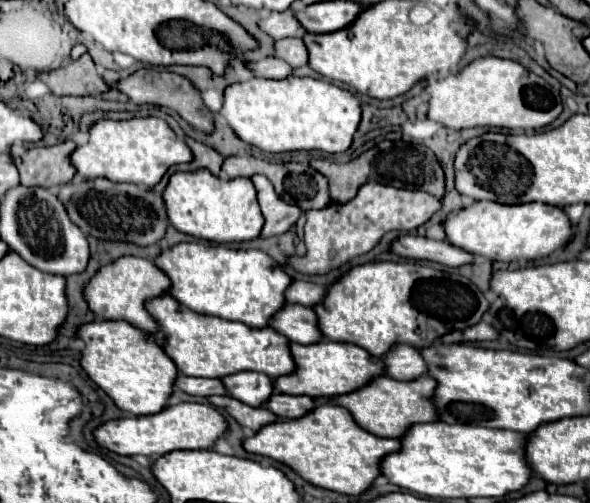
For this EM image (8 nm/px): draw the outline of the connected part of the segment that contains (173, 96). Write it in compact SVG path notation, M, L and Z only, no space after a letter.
M136 70L128 78L122 78L114 84L116 90L124 92L134 104L156 104L156 106L168 106L174 108L180 118L184 118L190 126L202 130L202 132L212 132L212 112L204 106L200 92L190 86L190 82L178 74L172 72L156 72L156 70Z

